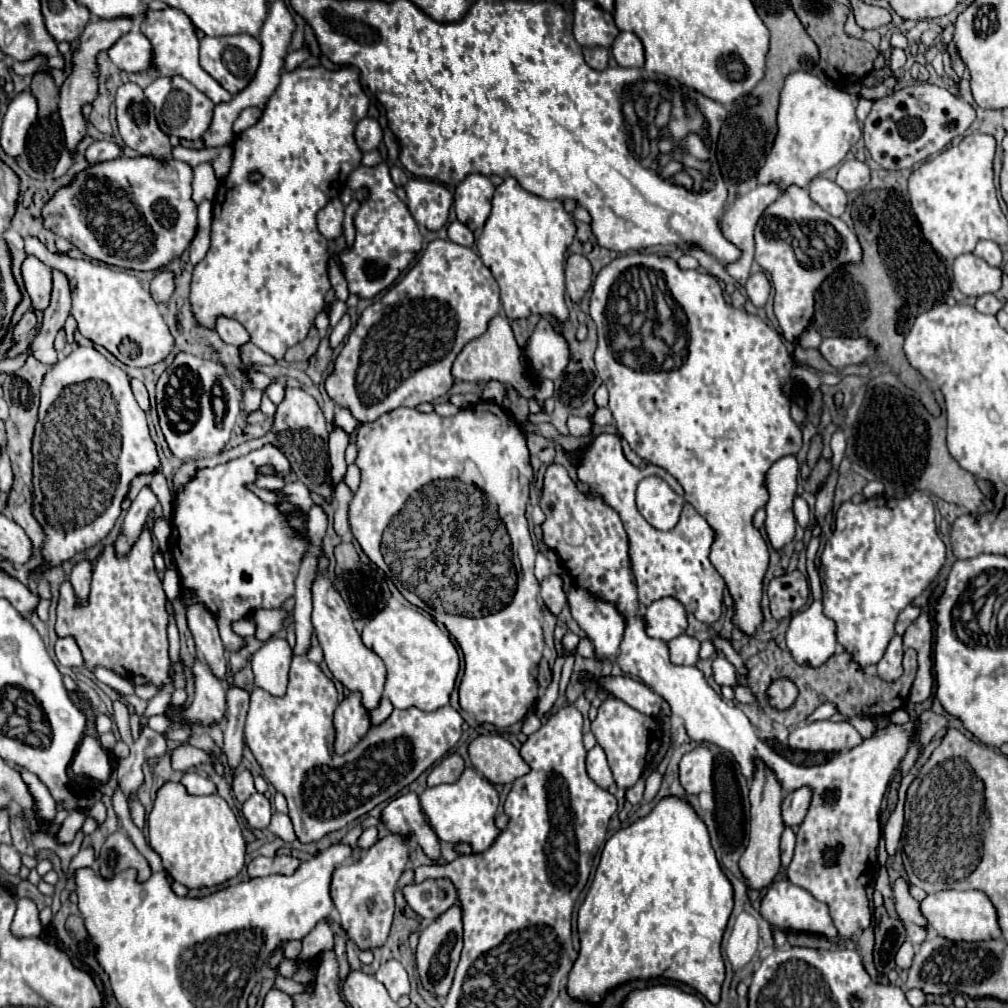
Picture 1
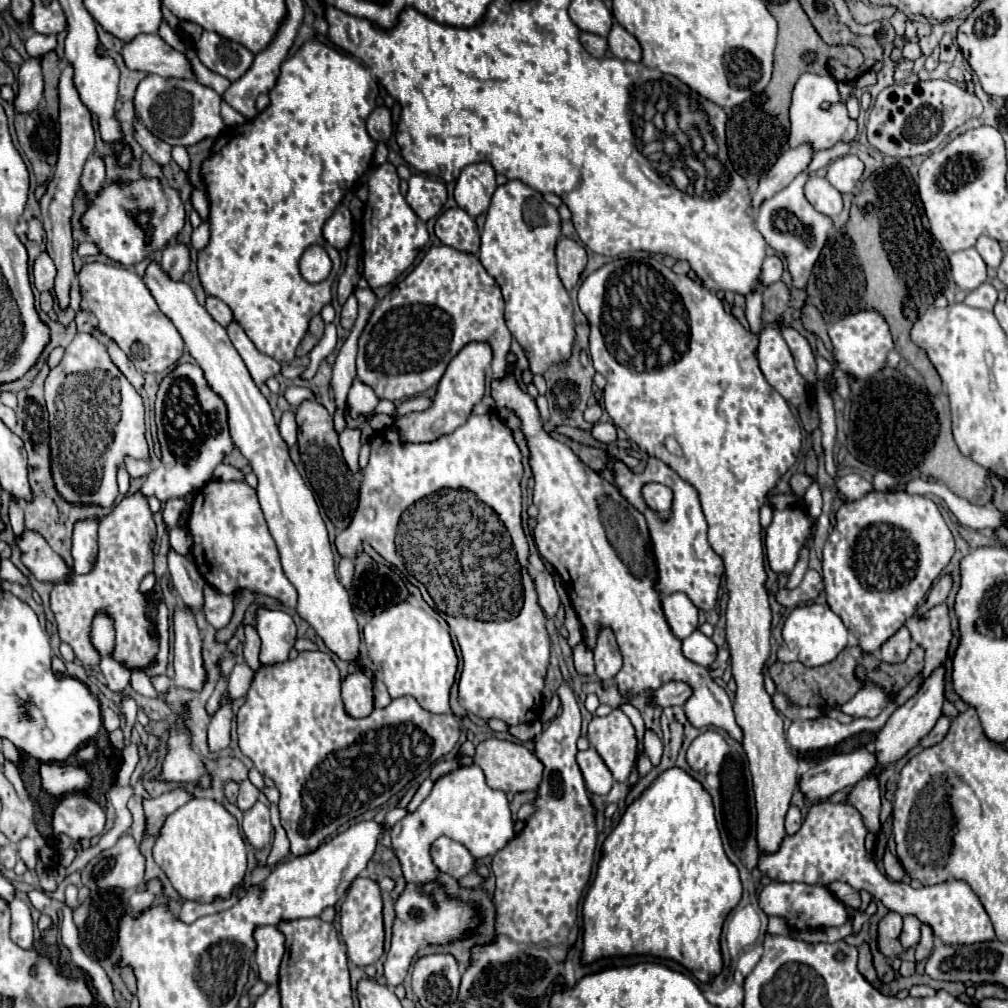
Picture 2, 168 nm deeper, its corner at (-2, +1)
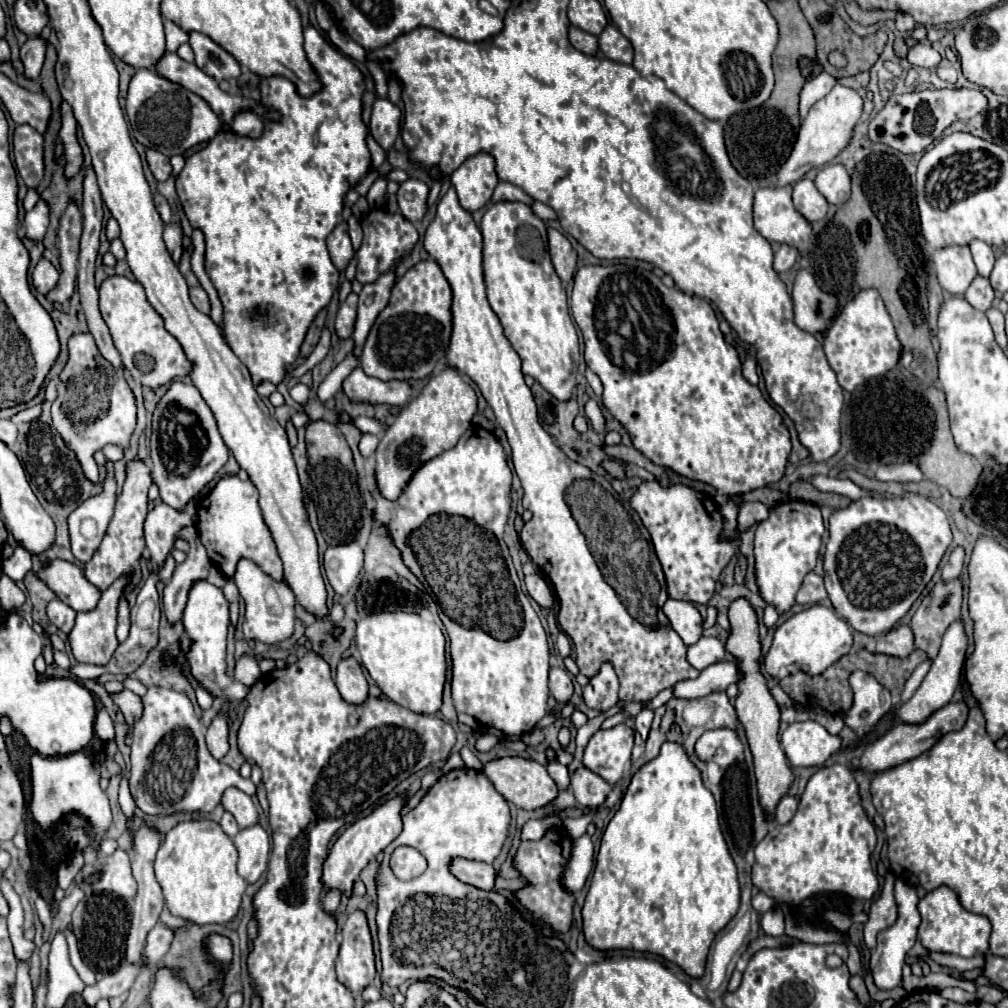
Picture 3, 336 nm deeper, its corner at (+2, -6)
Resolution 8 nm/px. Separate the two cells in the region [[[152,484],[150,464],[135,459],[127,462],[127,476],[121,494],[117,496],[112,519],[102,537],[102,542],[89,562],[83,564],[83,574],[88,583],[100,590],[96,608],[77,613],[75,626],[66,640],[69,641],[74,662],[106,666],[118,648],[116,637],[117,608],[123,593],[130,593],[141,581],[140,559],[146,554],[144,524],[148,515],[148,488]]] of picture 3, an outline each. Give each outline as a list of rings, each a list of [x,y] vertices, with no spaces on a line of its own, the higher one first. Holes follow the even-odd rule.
[[[140,459],[127,462],[127,476],[122,492],[117,496],[114,513],[108,524],[108,529],[104,533],[102,542],[96,552],[94,552],[92,559],[82,565],[85,580],[96,586],[101,593],[105,592],[105,589],[112,586],[120,577],[128,577],[123,593],[132,592],[141,581],[140,559],[146,554],[144,524],[149,511],[147,494],[151,484],[150,464],[140,461]]]
[[[120,577],[112,586],[101,593],[96,608],[87,612],[77,613],[75,626],[66,640],[69,641],[74,662],[84,664],[95,664],[96,666],[106,666],[109,664],[114,651],[118,648],[119,640],[116,637],[117,630],[117,608],[121,597],[123,597],[123,588],[128,581],[128,577]]]

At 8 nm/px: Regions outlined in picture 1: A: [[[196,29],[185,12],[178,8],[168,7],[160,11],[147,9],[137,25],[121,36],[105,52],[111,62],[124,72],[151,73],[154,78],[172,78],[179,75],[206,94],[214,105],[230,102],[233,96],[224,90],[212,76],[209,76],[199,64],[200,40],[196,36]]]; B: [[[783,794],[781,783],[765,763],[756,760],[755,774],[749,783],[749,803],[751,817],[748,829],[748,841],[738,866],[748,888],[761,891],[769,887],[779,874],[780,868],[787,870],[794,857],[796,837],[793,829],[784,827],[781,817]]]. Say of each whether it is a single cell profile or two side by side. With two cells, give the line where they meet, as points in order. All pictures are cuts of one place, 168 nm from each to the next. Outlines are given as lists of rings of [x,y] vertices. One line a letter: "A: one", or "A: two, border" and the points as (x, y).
A: two, border (137, 24), (138, 29), (151, 45), (151, 72)
B: two, border (784, 827), (778, 845), (781, 867)

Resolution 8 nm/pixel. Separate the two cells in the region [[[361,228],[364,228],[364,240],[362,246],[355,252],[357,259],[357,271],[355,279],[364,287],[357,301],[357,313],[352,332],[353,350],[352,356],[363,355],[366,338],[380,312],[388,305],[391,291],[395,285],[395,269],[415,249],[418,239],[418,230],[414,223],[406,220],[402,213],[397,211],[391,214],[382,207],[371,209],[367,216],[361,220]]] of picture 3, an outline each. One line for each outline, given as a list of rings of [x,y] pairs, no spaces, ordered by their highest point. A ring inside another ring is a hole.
[[[383,206],[371,209],[367,216],[361,220],[361,225],[361,228],[364,228],[364,240],[362,240],[362,246],[355,252],[357,259],[355,279],[362,285],[376,282],[380,276],[395,271],[402,260],[412,253],[415,249],[414,246],[419,241],[419,233],[413,222],[406,220],[399,211],[391,214]]]
[[[395,271],[388,275],[380,276],[380,279],[371,284],[364,284],[357,301],[357,313],[352,332],[353,350],[352,356],[363,355],[366,338],[380,312],[388,305],[391,291],[395,285]]]

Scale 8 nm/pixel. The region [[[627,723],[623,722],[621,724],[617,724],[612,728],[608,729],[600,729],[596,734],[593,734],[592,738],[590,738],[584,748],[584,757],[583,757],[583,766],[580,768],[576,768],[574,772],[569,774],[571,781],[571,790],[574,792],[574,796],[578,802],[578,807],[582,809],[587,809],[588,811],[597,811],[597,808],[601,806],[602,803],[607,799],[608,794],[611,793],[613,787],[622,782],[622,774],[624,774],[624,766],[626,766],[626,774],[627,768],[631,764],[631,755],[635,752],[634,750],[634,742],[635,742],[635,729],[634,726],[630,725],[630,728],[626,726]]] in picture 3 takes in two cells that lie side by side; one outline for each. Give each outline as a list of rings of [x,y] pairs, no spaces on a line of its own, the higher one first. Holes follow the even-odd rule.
[[[623,722],[621,724],[617,724],[616,726],[613,726],[612,728],[608,729],[600,729],[596,734],[593,734],[592,738],[590,738],[586,744],[586,747],[584,748],[584,757],[583,757],[583,766],[586,766],[586,768],[592,770],[592,772],[595,772],[598,774],[598,776],[601,776],[601,778],[604,778],[608,784],[611,786],[615,786],[617,783],[622,782],[622,774],[624,774],[624,766],[626,766],[626,774],[627,774],[627,768],[631,764],[631,755],[635,752],[634,750],[634,742],[635,742],[635,729],[634,726],[630,725],[630,728],[626,726],[627,723]]]
[[[586,766],[576,768],[569,774],[571,790],[578,802],[578,807],[588,811],[597,811],[597,808],[607,799],[613,786],[608,784],[604,778],[598,776]]]

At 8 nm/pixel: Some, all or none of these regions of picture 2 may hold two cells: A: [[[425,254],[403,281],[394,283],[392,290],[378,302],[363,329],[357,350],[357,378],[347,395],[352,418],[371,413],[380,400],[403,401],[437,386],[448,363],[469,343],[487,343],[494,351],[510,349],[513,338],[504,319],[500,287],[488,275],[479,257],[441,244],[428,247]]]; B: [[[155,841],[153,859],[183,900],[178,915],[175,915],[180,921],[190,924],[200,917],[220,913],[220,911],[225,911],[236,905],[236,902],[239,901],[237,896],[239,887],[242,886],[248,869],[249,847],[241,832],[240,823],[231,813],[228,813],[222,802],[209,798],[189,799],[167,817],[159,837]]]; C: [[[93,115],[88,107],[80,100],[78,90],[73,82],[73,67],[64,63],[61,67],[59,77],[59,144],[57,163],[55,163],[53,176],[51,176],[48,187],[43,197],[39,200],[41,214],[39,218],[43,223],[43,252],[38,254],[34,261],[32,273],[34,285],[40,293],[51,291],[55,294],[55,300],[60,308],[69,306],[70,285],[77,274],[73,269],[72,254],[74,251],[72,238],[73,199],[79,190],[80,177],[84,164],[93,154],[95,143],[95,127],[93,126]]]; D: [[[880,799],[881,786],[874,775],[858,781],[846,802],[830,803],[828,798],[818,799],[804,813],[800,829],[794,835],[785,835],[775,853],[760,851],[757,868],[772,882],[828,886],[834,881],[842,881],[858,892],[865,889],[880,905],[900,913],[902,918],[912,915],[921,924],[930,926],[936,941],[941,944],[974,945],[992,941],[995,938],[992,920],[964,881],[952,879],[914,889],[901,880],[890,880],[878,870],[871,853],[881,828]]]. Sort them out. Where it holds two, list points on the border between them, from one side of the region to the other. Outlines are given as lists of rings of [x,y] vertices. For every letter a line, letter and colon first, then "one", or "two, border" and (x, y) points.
A: two, border (357, 378), (367, 384), (381, 399)
B: two, border (238, 886), (228, 898), (218, 898), (210, 902), (183, 900)
C: two, border (45, 249), (56, 269), (53, 291)
D: two, border (846, 801), (859, 812), (863, 819), (867, 829), (864, 844), (870, 853)

